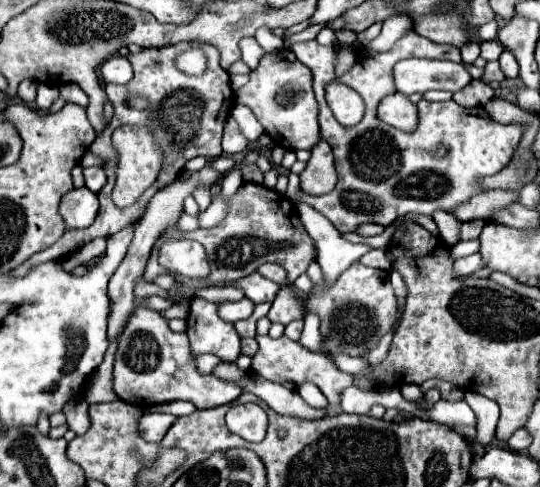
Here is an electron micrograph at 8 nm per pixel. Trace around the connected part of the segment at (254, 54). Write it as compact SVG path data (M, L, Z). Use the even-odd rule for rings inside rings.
M255 37L243 39L243 43L241 43L241 53L243 53L243 61L245 61L251 69L255 69L255 67L257 67L257 61L261 59L261 47L259 47L259 43L255 41Z

